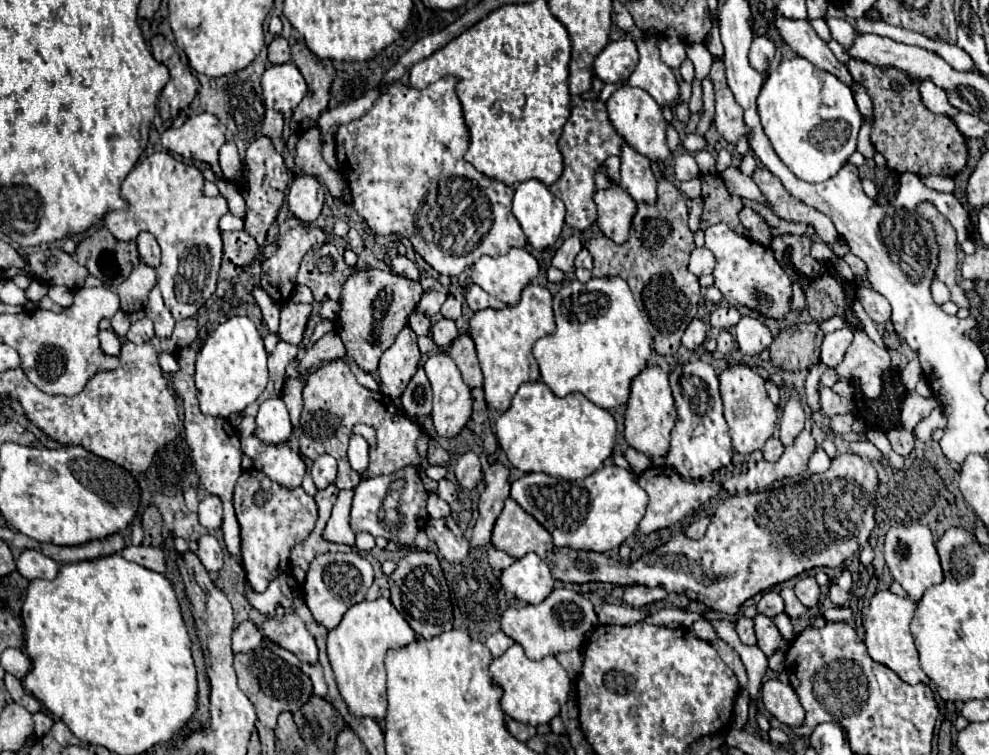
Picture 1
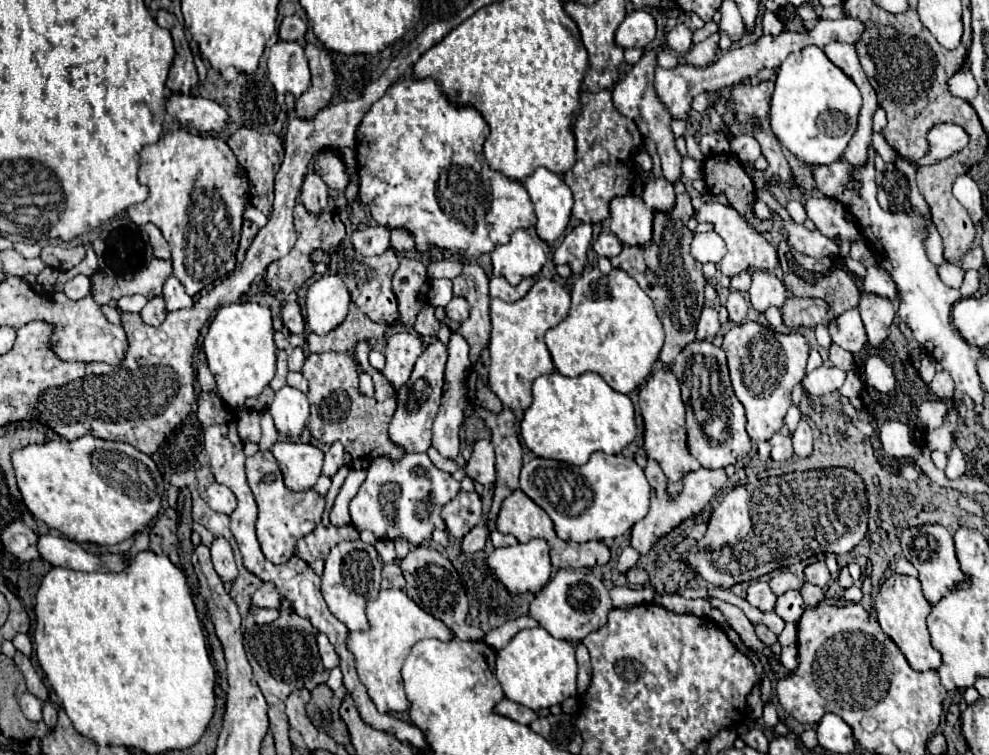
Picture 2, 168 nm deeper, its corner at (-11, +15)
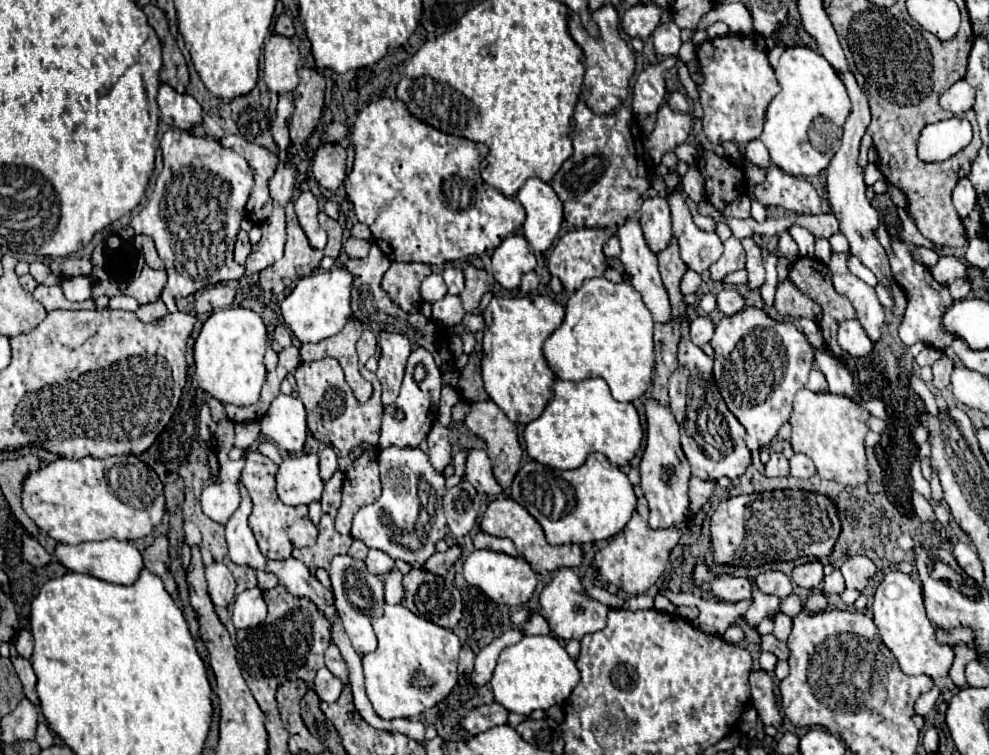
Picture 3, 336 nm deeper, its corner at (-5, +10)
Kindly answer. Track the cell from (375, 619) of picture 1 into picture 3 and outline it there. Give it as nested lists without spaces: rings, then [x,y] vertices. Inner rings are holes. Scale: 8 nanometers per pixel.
[[[401,603],[385,605],[383,609],[385,611],[381,617],[371,619],[379,645],[373,653],[365,653],[361,657],[367,697],[375,713],[383,719],[417,717],[447,697],[457,683],[457,659],[461,643],[453,631],[413,615]],[[419,667],[423,667],[423,673],[433,681],[433,689],[423,689],[423,693],[409,685],[409,677]]]

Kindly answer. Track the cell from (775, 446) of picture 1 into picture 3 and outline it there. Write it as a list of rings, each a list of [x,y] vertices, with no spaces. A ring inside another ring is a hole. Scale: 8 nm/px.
[[[771,451],[771,457],[765,465],[765,475],[767,477],[783,477],[789,475],[789,461],[781,451]]]

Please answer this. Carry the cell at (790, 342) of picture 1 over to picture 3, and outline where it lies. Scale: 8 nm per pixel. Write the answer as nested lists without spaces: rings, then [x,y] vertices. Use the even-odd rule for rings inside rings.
[[[785,279],[779,287],[777,287],[777,295],[775,295],[775,309],[779,311],[779,315],[783,317],[793,317],[793,319],[801,319],[801,317],[809,317],[815,323],[821,321],[821,307],[811,301],[807,295],[803,295],[789,279]]]

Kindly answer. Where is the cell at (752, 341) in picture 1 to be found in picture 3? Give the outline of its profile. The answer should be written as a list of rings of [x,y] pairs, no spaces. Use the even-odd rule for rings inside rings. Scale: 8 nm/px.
[[[743,239],[741,243],[747,251],[747,267],[745,267],[747,269],[747,287],[751,291],[757,291],[765,283],[765,269],[763,269],[763,263],[761,263],[761,251],[753,243],[753,239]]]

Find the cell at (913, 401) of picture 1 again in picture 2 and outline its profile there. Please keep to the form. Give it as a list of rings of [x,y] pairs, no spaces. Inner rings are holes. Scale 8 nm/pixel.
[[[941,370],[935,374],[933,382],[929,384],[929,388],[939,396],[939,398],[951,398],[953,396],[953,380],[951,374],[947,370]]]

